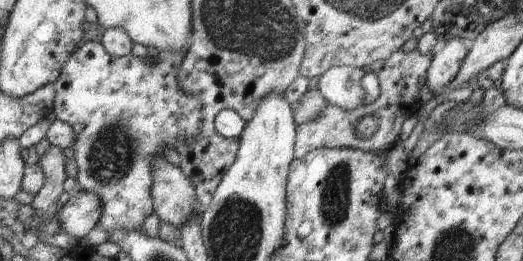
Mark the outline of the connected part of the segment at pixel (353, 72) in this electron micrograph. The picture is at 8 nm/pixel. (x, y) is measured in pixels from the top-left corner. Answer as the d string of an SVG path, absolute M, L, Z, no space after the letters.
M335 65L327 69L319 78L319 92L327 102L343 110L351 110L361 105L364 91L361 78L364 70L349 65Z

